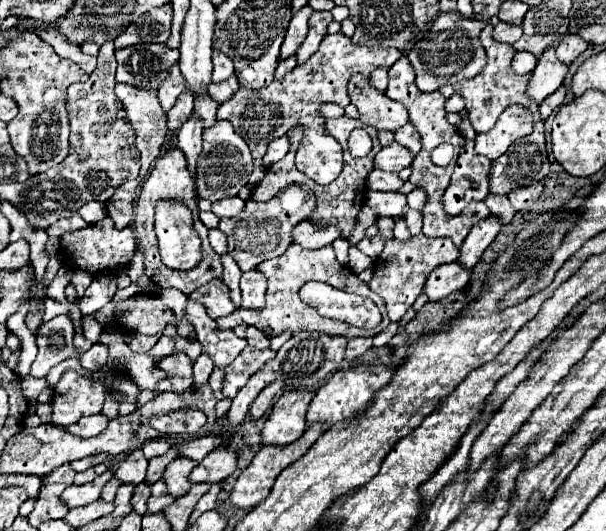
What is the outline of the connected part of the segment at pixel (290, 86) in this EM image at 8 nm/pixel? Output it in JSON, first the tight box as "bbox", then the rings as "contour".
{"bbox":[218,31,402,185],"contour":[[[342,31],[326,35],[320,43],[320,49],[302,65],[292,69],[284,79],[274,79],[264,89],[246,89],[240,87],[226,103],[218,107],[218,119],[232,123],[234,131],[248,143],[252,157],[260,159],[266,153],[266,147],[272,139],[282,137],[290,127],[302,125],[304,139],[298,149],[298,169],[306,173],[320,185],[332,183],[342,171],[342,147],[338,141],[324,131],[326,119],[318,115],[320,105],[336,103],[348,105],[350,97],[346,93],[348,79],[354,73],[370,75],[378,67],[392,67],[402,57],[400,49],[390,47],[362,47],[354,45],[350,37]]]}

